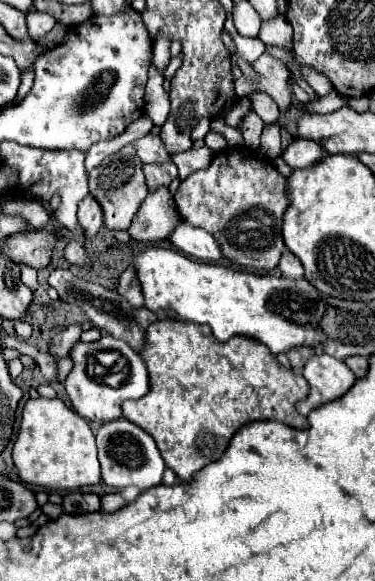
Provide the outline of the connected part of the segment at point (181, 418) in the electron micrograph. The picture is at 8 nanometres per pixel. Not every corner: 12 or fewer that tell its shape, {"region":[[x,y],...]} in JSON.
{"region":[[163,318],[121,406],[185,482],[247,422],[309,426],[255,338]]}

